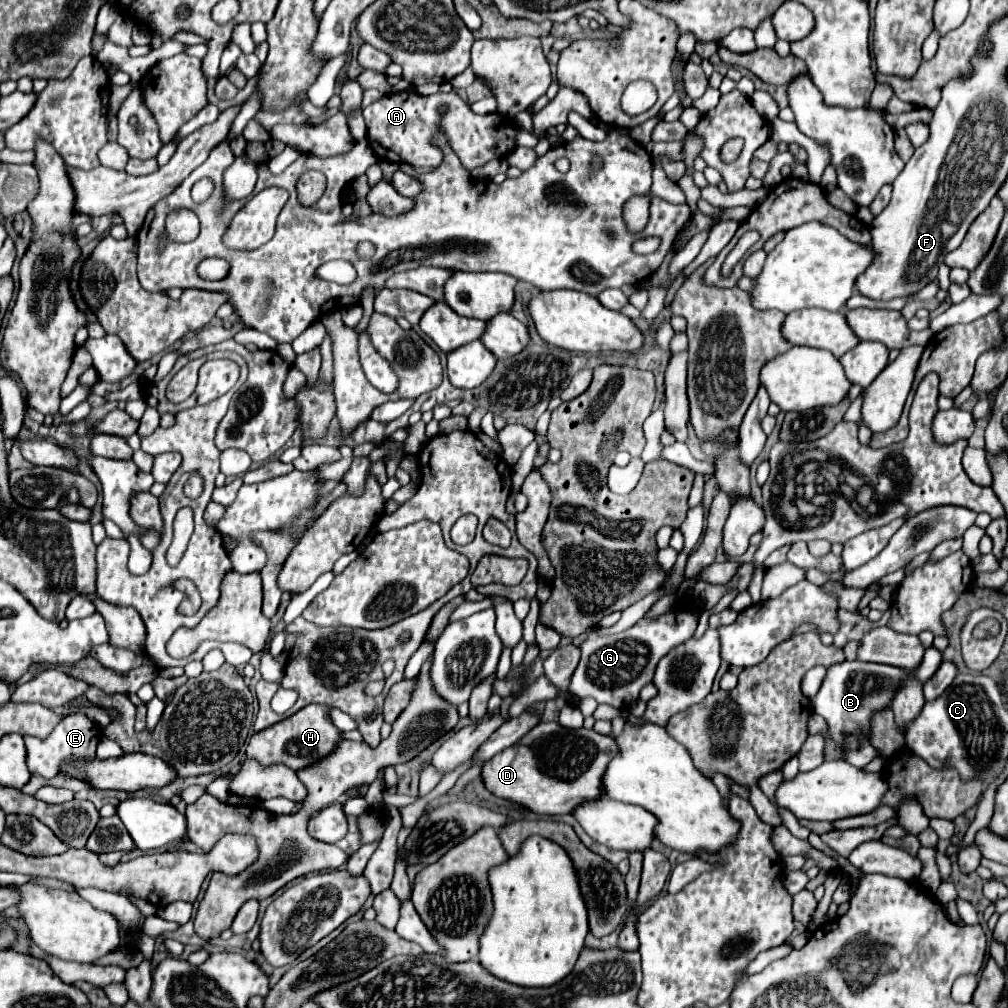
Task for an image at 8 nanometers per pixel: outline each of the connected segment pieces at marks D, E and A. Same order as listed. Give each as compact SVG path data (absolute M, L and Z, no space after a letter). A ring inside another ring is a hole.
M542 722L534 726L526 736L522 736L514 746L488 760L482 766L482 776L490 792L522 804L536 814L572 814L574 806L606 796L606 790L602 790L602 774L606 772L606 766L610 764L614 754L618 754L618 744L612 736L602 736L586 728L568 730L562 728L558 722Z
M70 714L66 716L48 738L38 740L32 736L24 736L26 740L26 762L32 774L38 774L42 778L54 778L64 764L78 764L78 762L90 762L90 758L96 758L96 746L100 744L102 730L84 714Z
M404 90L396 94L386 94L382 100L364 108L362 116L368 126L370 146L380 160L390 160L396 164L406 162L410 166L426 170L438 168L444 158L442 148L432 144L432 138L438 132L448 138L452 152L458 154L458 160L462 162L462 166L466 166L468 172L486 166L490 160L508 156L518 146L518 126L512 120L502 118L502 114L498 112L478 116L456 92L436 92L432 96L422 96L414 90ZM442 106L446 108L444 112L440 112Z

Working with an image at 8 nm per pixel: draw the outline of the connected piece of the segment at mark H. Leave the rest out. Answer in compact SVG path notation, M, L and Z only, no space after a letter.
M310 704L298 710L294 716L254 734L250 738L246 756L258 760L262 766L284 764L296 772L310 764L316 764L320 758L326 758L326 754L332 754L334 746L342 742L342 732L332 724L328 710L330 708L324 704Z

